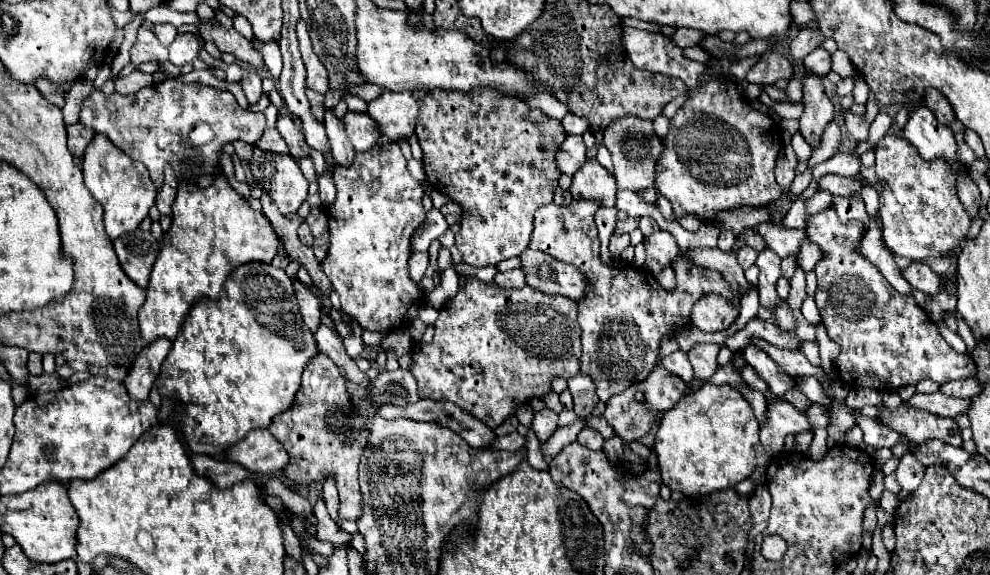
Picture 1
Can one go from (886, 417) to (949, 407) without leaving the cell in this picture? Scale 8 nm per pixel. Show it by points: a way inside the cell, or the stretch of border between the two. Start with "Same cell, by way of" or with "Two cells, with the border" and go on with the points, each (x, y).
Two cells, with the border (905, 403), (906, 407), (911, 408), (911, 410), (928, 411), (928, 413), (939, 415), (940, 417), (954, 418)

